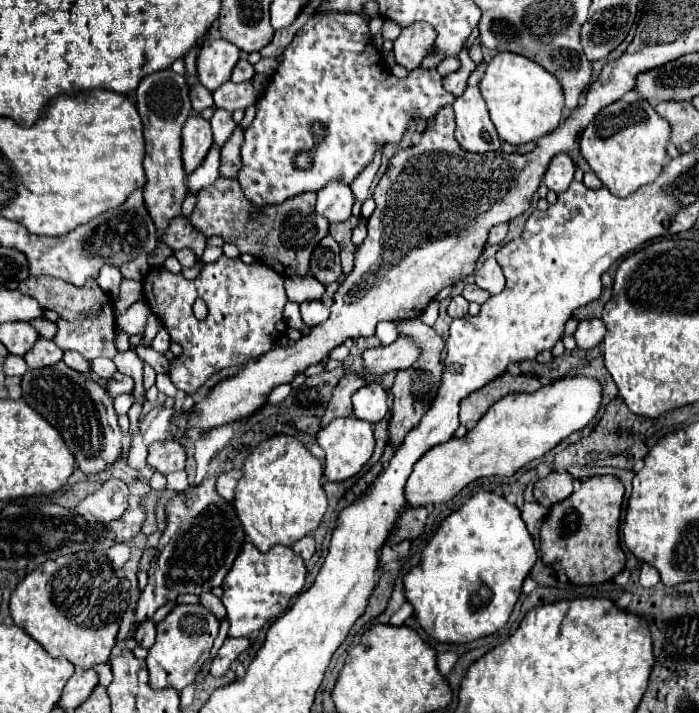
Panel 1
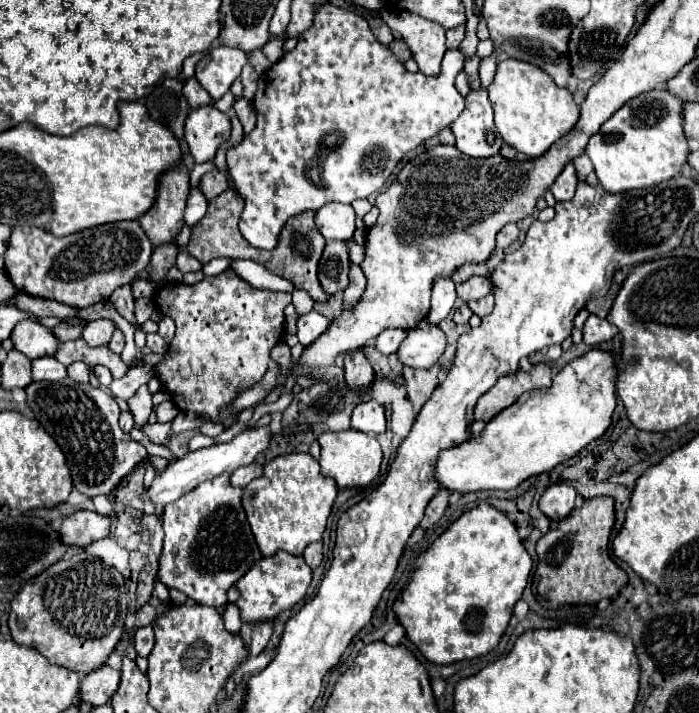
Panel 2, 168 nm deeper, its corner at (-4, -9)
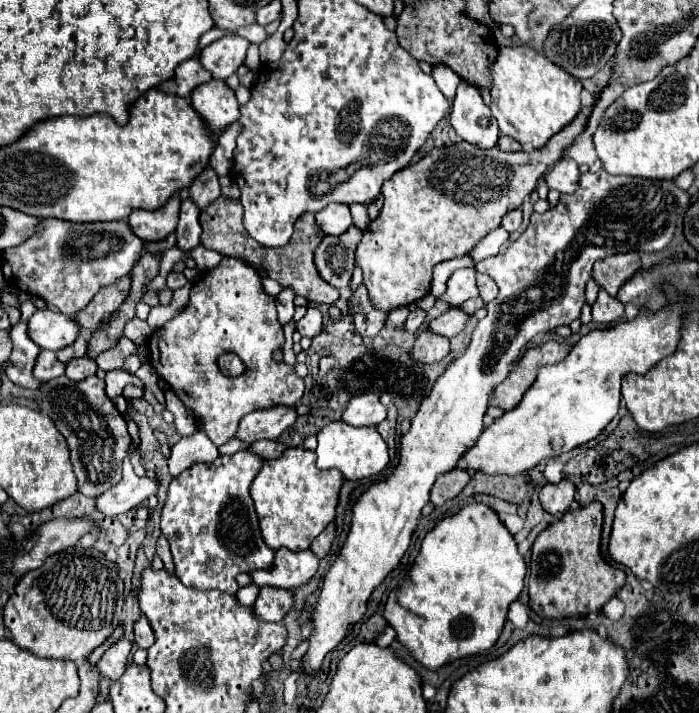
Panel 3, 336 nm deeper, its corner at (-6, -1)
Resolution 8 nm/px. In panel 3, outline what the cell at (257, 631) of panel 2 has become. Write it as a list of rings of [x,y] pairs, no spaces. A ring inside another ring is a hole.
[[[264,588],[254,602],[254,616],[260,622],[280,622],[290,608],[292,592],[280,588]]]

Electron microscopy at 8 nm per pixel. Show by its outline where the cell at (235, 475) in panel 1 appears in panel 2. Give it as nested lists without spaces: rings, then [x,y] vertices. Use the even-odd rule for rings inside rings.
[[[252,462],[252,464],[246,464],[246,466],[238,468],[238,470],[232,474],[232,480],[230,480],[230,482],[232,482],[234,486],[246,486],[246,484],[250,484],[254,478],[262,476],[262,472],[264,472],[264,466]]]

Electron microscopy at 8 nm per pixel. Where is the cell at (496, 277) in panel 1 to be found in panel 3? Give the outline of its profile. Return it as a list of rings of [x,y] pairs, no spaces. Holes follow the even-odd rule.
[[[462,268],[456,270],[450,280],[448,280],[448,290],[446,294],[440,298],[452,306],[458,306],[462,302],[466,302],[468,298],[476,298],[478,296],[478,286],[476,286],[476,268]]]

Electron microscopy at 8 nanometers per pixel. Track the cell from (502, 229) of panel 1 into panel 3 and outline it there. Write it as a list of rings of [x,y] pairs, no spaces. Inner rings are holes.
[[[520,208],[514,210],[514,212],[508,212],[502,220],[502,228],[506,232],[516,232],[520,228],[520,224],[522,224],[522,210]]]

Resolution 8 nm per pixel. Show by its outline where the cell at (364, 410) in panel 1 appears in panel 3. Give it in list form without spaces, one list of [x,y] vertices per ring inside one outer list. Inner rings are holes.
[[[372,392],[350,398],[342,420],[352,426],[378,426],[386,418],[386,408],[380,398]]]

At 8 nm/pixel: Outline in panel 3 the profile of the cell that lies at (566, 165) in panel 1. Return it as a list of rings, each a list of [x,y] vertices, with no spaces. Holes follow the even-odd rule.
[[[564,158],[560,160],[556,166],[552,166],[546,174],[546,182],[550,188],[562,192],[562,194],[570,194],[576,192],[578,188],[578,164],[572,158]]]

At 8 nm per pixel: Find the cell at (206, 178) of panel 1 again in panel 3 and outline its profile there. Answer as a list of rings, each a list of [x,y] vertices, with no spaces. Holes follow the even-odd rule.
[[[186,198],[180,208],[180,222],[176,228],[176,238],[178,238],[178,248],[182,250],[192,250],[200,244],[200,224],[198,224],[198,214],[200,208]]]

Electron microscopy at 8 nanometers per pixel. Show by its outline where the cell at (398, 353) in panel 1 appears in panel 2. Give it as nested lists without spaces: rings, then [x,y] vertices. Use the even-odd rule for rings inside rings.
[[[422,320],[418,328],[408,332],[408,338],[400,344],[398,356],[404,366],[412,368],[430,368],[438,362],[446,348],[446,334],[438,326],[430,326],[428,320]]]

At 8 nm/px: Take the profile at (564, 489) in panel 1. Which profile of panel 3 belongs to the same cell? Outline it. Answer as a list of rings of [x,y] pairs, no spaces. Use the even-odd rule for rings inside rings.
[[[566,478],[558,484],[546,484],[540,490],[542,508],[554,518],[562,518],[572,506],[574,498],[576,498],[576,486],[572,480],[566,480]]]

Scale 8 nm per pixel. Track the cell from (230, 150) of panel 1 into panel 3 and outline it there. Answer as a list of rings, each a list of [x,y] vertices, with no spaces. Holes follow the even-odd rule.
[[[208,166],[200,172],[200,176],[194,178],[190,186],[190,198],[196,202],[198,208],[206,208],[210,202],[214,202],[220,196],[220,182],[218,174]]]

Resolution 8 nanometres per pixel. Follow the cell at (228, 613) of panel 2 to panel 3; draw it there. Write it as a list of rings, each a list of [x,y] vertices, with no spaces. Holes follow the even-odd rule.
[[[248,584],[248,586],[244,586],[244,588],[240,588],[236,592],[236,600],[238,600],[240,606],[252,606],[254,600],[256,600],[256,596],[258,596],[258,592],[260,590],[254,584]]]

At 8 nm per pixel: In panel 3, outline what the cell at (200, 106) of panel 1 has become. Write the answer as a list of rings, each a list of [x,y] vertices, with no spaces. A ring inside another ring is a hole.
[[[190,58],[184,64],[180,64],[180,68],[176,68],[176,84],[178,84],[178,94],[188,98],[192,94],[194,88],[198,88],[200,84],[206,84],[208,80],[212,80],[210,72],[206,72],[198,58]]]

